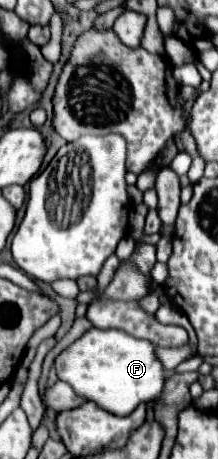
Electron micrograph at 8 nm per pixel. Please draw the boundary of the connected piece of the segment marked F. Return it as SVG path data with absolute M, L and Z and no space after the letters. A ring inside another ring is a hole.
M92 328L84 332L56 356L54 368L58 380L70 384L78 396L92 400L118 416L128 416L140 402L152 402L158 398L166 380L164 368L154 352L154 344L120 330Z

